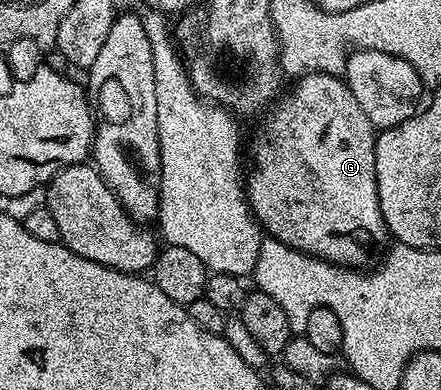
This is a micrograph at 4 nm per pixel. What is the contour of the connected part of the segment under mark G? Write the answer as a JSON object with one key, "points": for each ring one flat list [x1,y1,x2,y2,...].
{"points":[[307,72,295,81,296,86,263,114,264,122,256,133,252,170,246,173,249,210,271,240,281,241,299,253,311,253,331,265,363,270,373,264,372,252,386,238,376,182,377,130,366,119,366,111,354,99,347,81,337,74]]}

